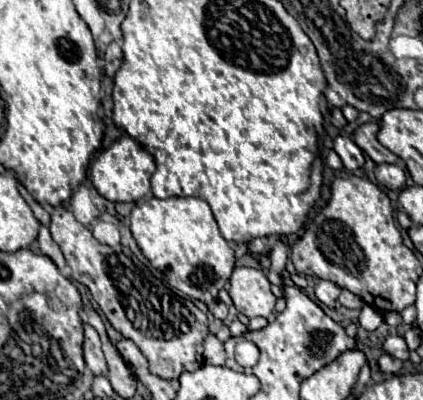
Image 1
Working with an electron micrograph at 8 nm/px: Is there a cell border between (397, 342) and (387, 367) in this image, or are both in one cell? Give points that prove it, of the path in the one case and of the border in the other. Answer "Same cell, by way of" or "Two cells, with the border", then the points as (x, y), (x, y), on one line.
Two cells, with the border (384, 354), (391, 355), (391, 357), (395, 357), (395, 359), (400, 359), (402, 362), (404, 362)

